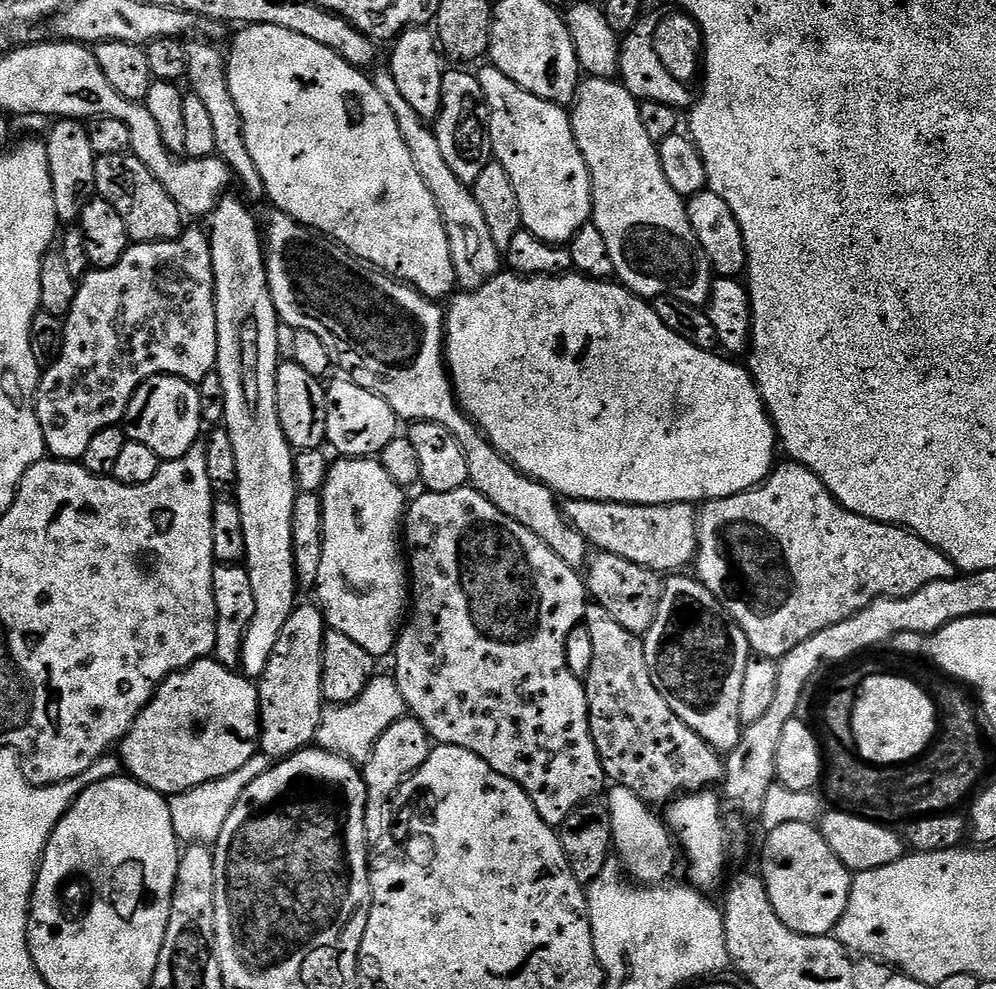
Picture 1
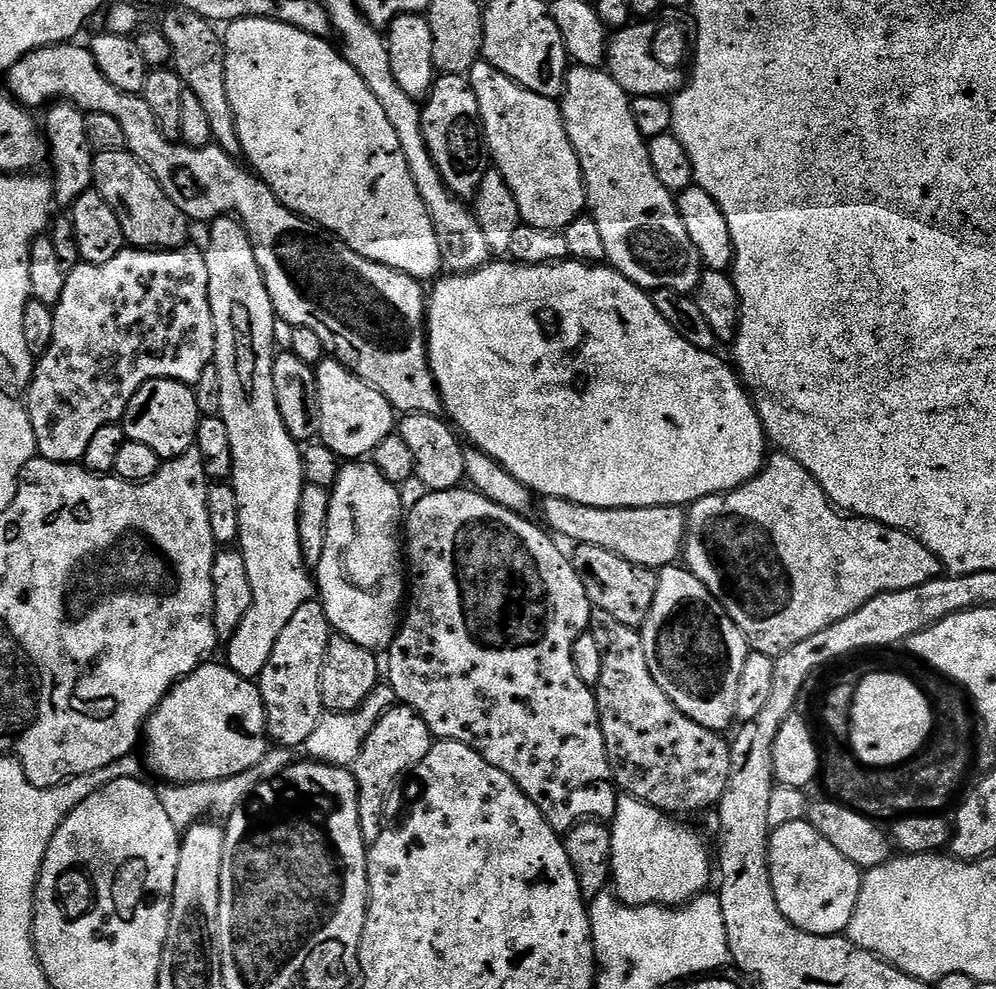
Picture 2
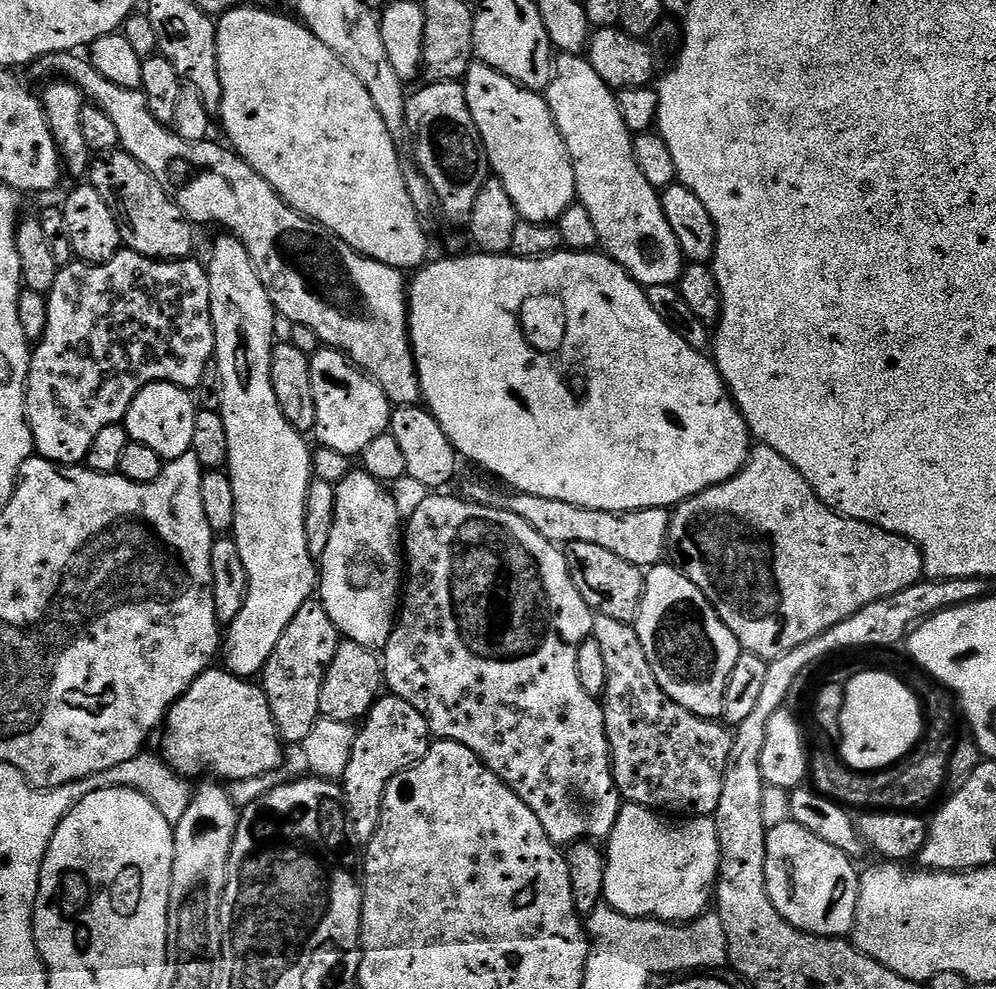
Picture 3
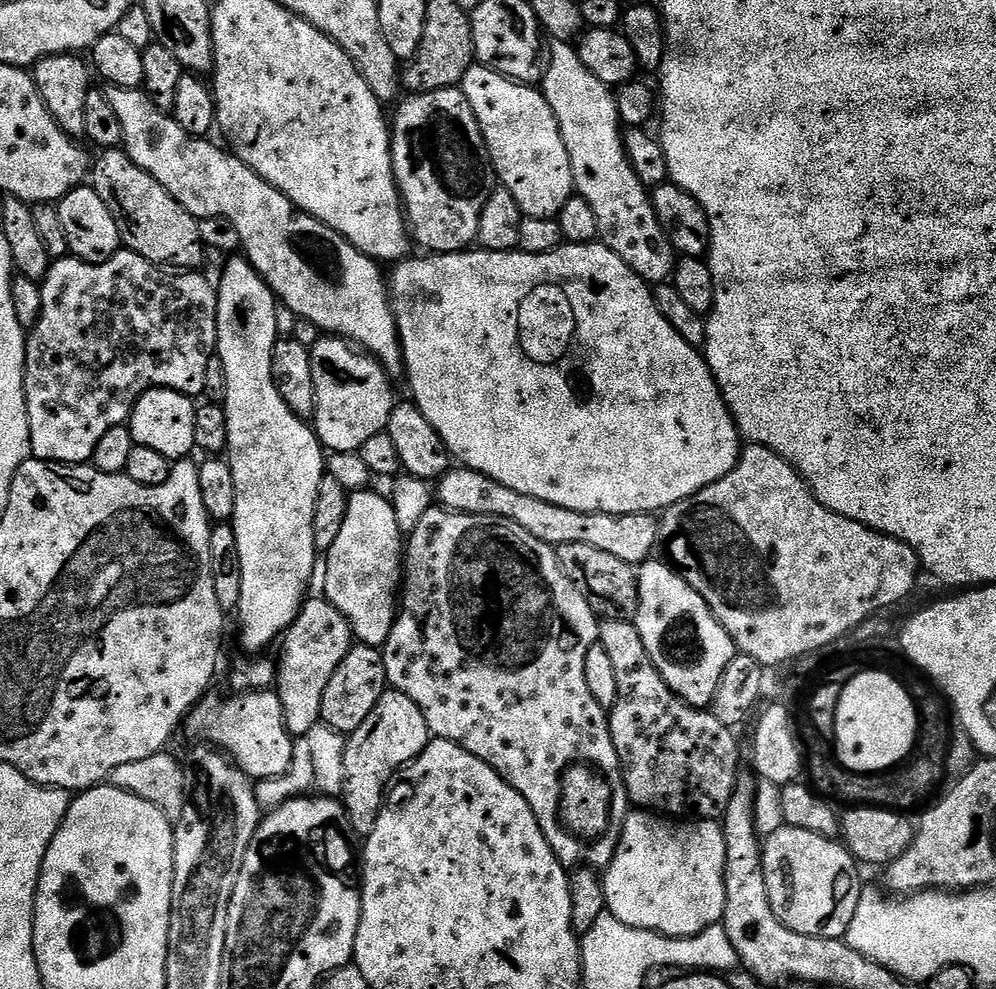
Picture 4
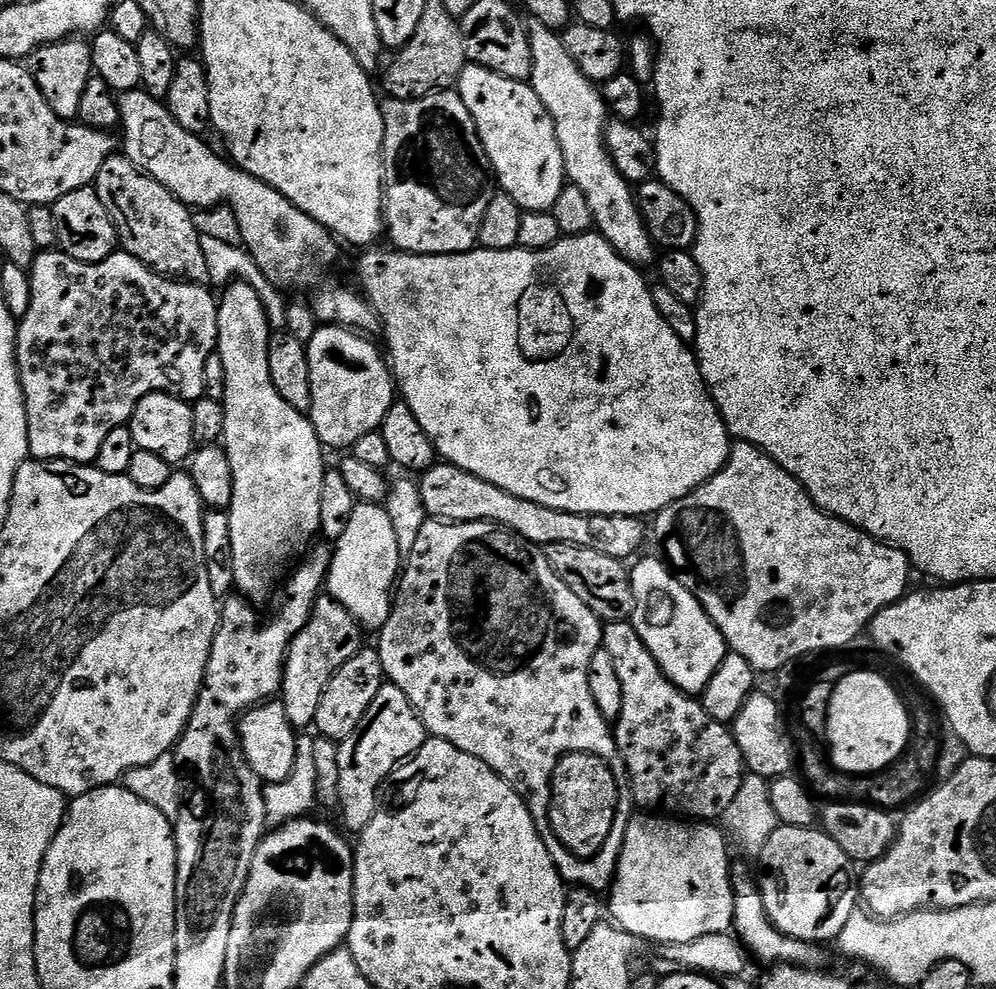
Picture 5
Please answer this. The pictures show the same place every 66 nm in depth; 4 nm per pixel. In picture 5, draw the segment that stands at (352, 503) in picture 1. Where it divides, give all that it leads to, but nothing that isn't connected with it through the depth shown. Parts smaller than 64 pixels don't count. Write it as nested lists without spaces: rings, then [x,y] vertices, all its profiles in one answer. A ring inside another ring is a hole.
[[[357,503],[354,514],[350,514],[346,534],[334,542],[332,566],[326,581],[327,595],[335,598],[365,629],[379,630],[392,613],[393,592],[401,571],[398,534],[394,534],[387,507]]]

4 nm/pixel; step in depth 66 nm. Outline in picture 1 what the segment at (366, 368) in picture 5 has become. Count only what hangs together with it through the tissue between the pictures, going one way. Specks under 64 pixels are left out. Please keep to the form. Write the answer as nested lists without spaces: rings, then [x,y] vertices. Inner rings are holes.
[[[339,378],[327,385],[326,414],[327,443],[333,444],[344,458],[376,458],[398,434],[396,411],[378,394],[358,386],[353,380]]]

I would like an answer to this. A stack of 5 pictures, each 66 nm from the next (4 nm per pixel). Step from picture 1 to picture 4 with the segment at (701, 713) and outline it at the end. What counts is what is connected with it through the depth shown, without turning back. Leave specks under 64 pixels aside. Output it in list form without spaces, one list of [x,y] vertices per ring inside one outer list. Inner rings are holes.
[[[649,559],[638,568],[640,597],[634,617],[636,629],[642,634],[642,646],[646,646],[646,654],[650,654],[666,686],[687,704],[707,709],[726,666],[738,655],[736,643],[726,634],[722,622],[714,618],[702,594],[690,587],[671,564],[657,560]]]

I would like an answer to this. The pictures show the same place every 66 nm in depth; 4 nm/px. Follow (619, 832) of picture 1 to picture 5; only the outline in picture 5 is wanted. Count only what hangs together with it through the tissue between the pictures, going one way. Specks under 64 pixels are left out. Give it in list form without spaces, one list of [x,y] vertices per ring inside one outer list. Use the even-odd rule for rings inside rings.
[[[664,814],[633,815],[626,826],[626,838],[610,889],[611,919],[630,935],[641,941],[653,940],[657,946],[685,944],[710,934],[727,933],[734,924],[734,894],[728,848],[724,845],[725,833],[716,827],[712,822],[689,822]]]

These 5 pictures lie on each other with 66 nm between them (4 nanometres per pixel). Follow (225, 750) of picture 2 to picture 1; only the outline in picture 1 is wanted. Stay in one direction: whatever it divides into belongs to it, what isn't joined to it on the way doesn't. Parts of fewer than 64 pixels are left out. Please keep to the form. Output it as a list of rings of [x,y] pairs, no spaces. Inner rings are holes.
[[[205,658],[196,660],[188,668],[179,672],[171,672],[165,680],[156,687],[156,694],[144,709],[138,714],[138,718],[130,726],[130,730],[118,745],[118,755],[123,764],[123,771],[131,776],[133,780],[147,786],[150,790],[160,793],[165,798],[171,798],[180,793],[190,792],[192,788],[202,786],[211,780],[226,778],[227,775],[234,773],[245,766],[250,758],[258,753],[260,742],[260,694],[257,685],[249,677],[239,671],[227,668],[215,658]]]

